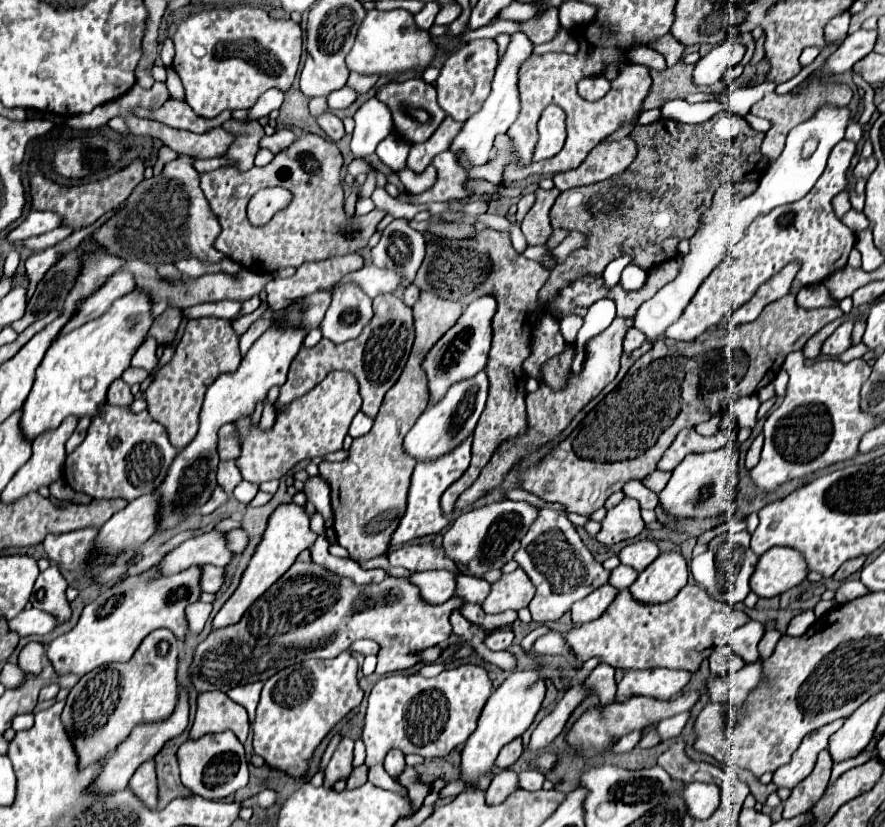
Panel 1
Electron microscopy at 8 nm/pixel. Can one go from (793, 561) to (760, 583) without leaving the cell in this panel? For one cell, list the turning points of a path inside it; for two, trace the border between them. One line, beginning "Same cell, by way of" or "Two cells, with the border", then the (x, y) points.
Same cell, by way of (776, 572)

